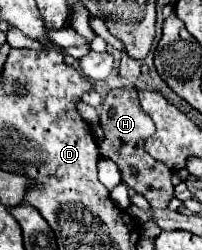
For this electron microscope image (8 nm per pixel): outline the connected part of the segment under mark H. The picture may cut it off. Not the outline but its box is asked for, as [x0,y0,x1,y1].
[99,88,173,208]

